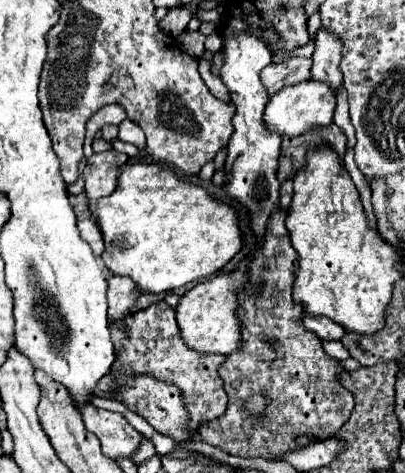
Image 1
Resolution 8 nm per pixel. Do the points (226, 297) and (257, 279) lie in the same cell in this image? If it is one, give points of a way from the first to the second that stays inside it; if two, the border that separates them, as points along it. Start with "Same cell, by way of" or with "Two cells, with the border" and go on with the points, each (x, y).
Two cells, with the border (225, 357), (232, 352), (239, 351), (241, 346), (240, 321), (237, 317), (237, 293), (247, 280), (247, 269), (245, 267)

